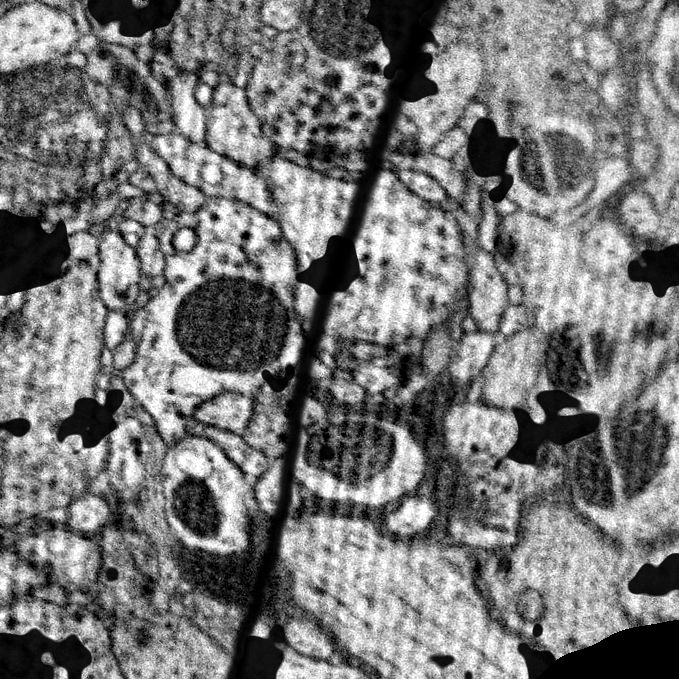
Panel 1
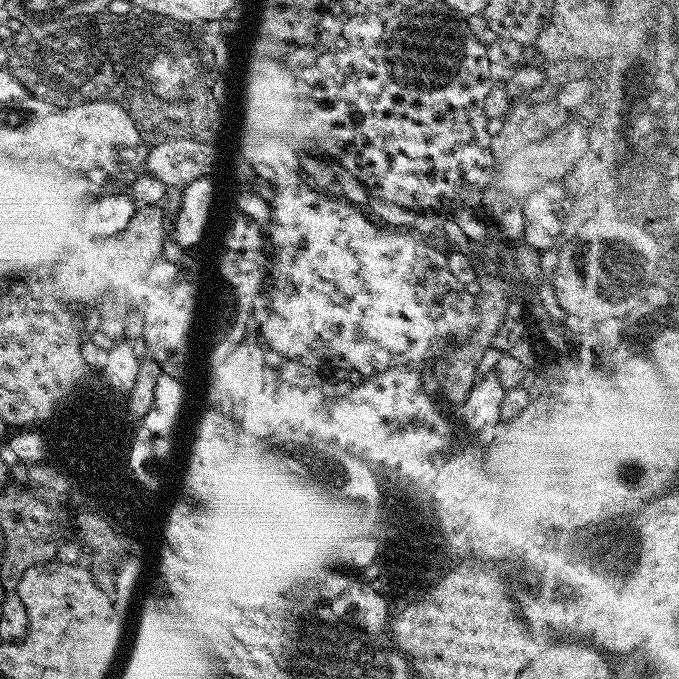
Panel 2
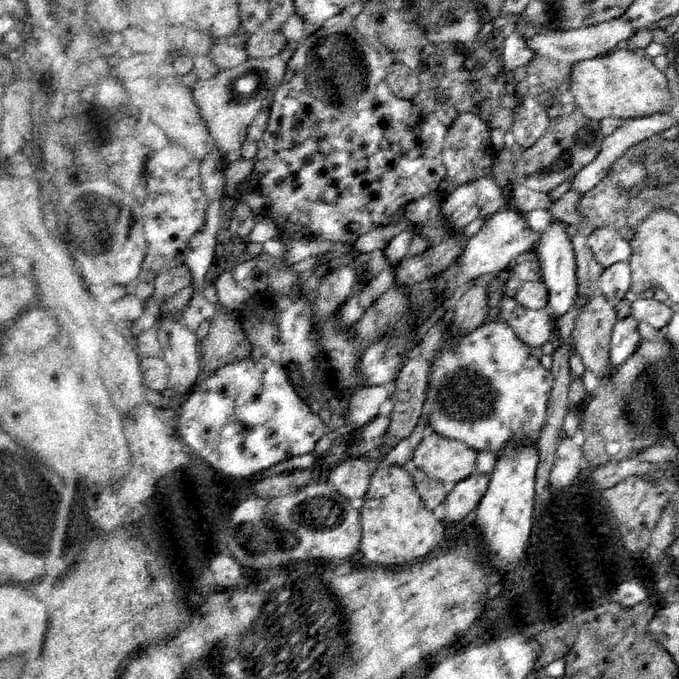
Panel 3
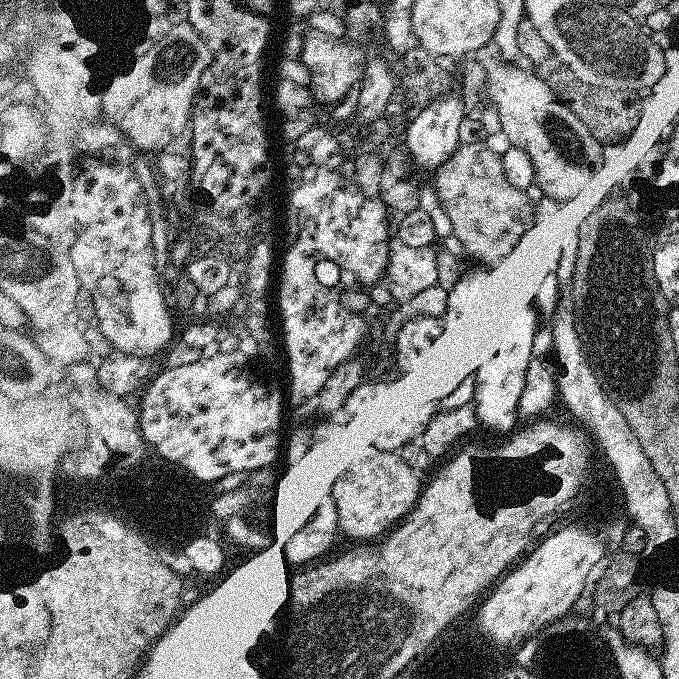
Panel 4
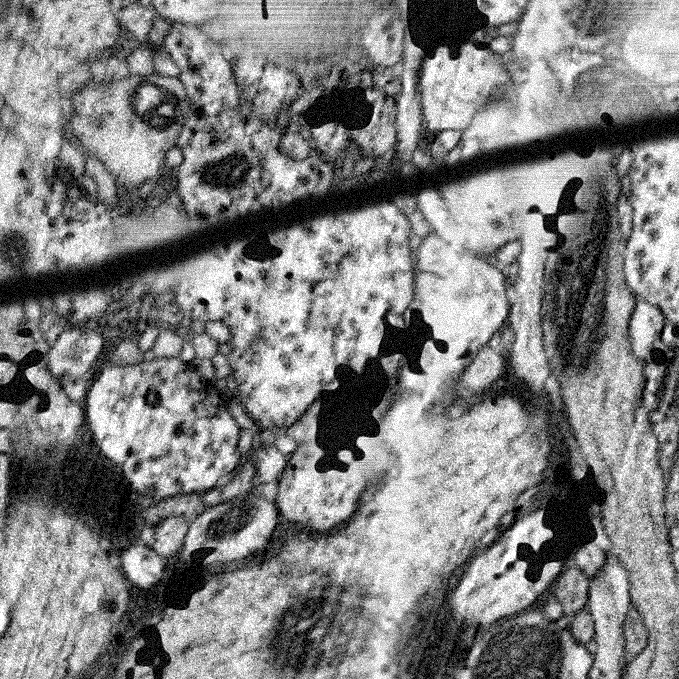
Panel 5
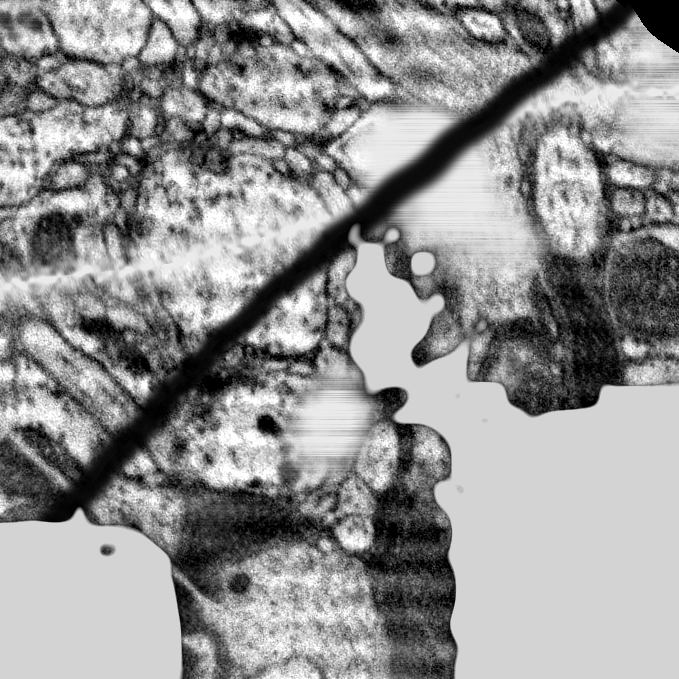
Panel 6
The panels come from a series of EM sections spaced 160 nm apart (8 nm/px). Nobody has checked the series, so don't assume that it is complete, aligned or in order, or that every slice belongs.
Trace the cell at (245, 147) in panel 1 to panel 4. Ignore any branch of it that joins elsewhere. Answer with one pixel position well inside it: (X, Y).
(336, 62)

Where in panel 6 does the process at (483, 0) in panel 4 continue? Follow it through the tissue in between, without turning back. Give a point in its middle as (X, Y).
(105, 19)

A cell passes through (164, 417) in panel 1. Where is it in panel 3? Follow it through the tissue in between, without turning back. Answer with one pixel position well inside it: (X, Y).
(485, 390)

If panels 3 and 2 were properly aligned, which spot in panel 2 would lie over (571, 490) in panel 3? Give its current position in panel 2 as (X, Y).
(109, 370)

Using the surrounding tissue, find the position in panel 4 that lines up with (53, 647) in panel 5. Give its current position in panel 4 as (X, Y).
(107, 632)

